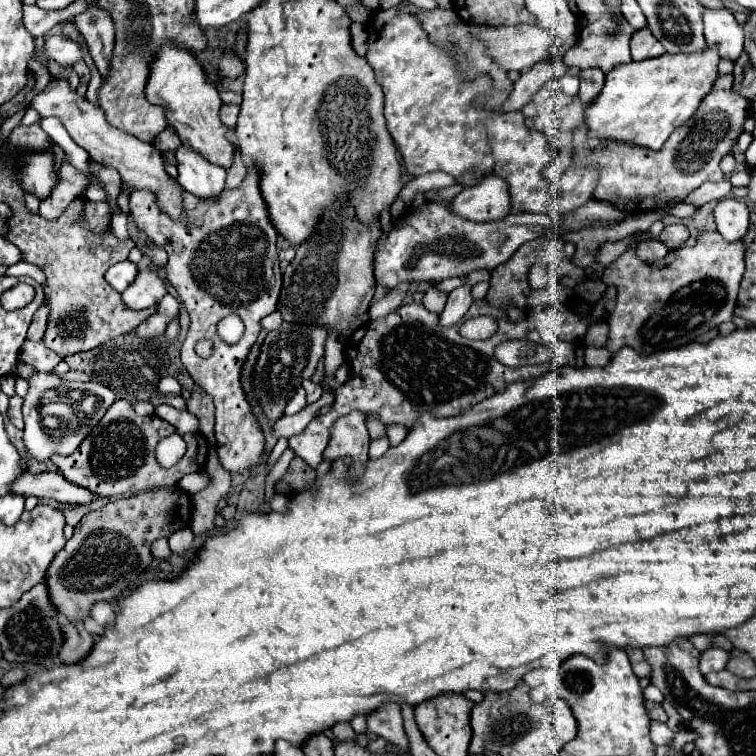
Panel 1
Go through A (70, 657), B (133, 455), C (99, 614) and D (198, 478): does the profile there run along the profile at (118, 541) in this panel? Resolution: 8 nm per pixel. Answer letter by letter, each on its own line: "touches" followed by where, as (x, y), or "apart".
A: touches (72, 621)
B: touches (146, 490)
C: touches (95, 602)
D: touches (183, 489)

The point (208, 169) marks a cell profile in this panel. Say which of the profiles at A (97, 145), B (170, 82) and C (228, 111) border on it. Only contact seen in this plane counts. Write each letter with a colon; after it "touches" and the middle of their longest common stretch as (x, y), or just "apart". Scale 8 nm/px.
A: touches (180, 184)
B: touches (204, 156)
C: apart

